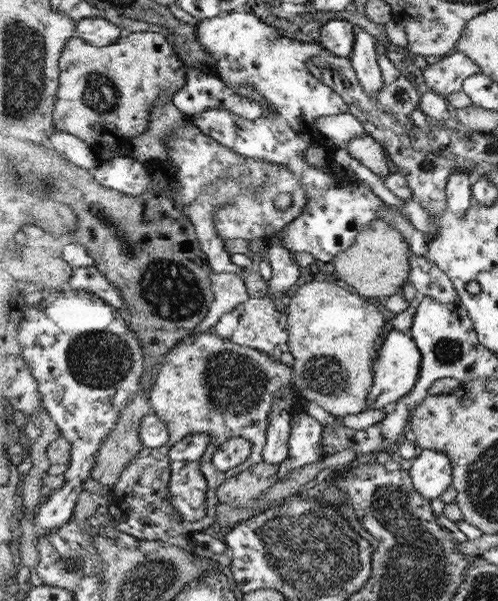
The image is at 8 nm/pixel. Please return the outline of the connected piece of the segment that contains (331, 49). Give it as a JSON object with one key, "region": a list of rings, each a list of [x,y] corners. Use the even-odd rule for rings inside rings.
{"region":[[[332,19],[320,28],[318,44],[330,56],[350,56],[355,42],[355,25],[345,19]]]}

